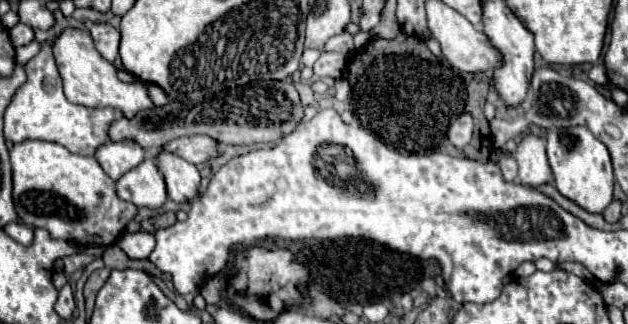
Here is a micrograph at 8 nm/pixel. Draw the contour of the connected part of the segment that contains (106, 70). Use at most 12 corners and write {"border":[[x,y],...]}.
{"border":[[64,29],[54,57],[68,101],[126,119],[152,105],[124,83],[84,29]]}

